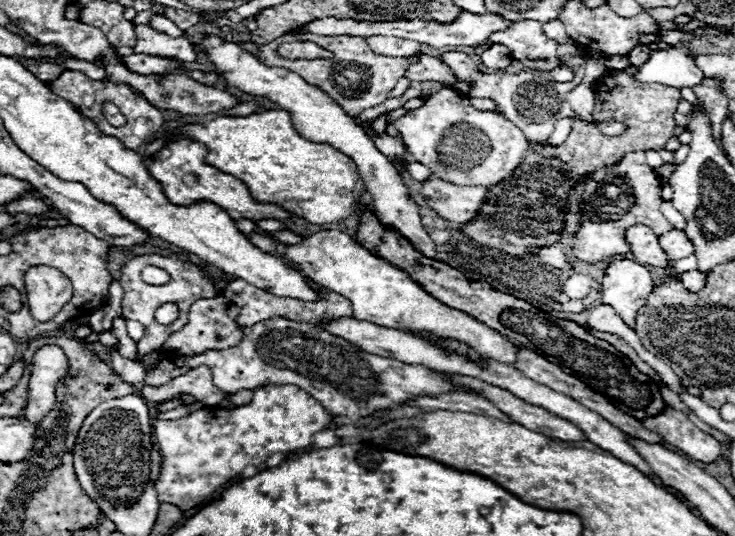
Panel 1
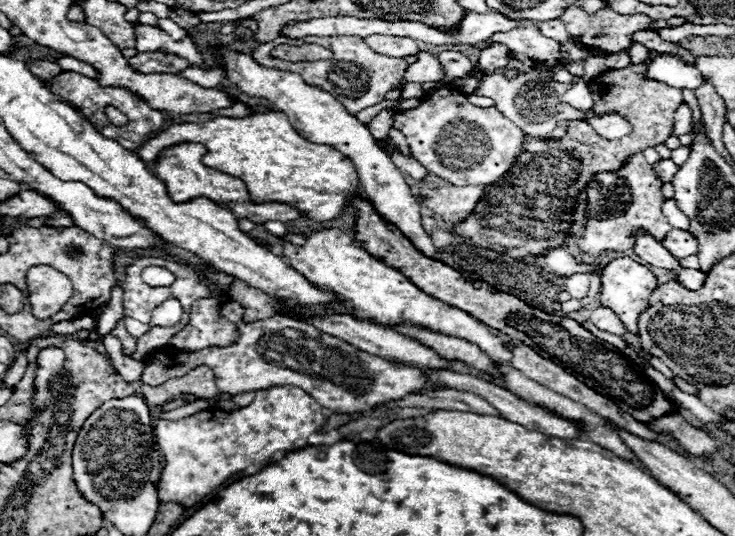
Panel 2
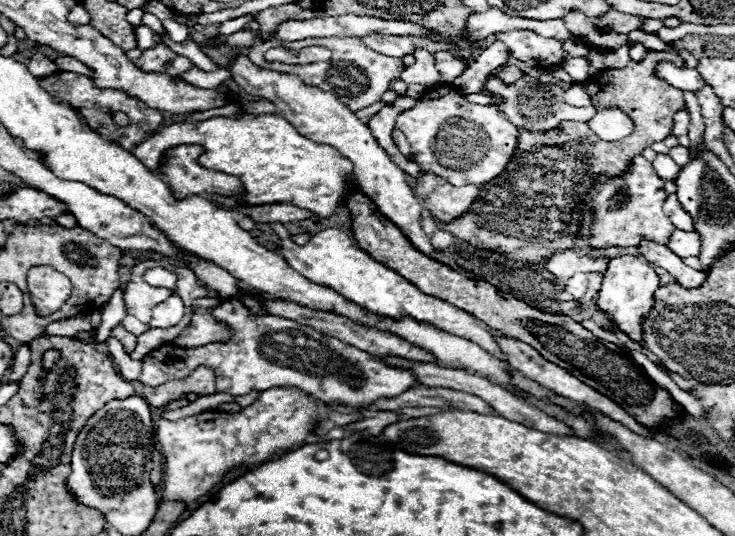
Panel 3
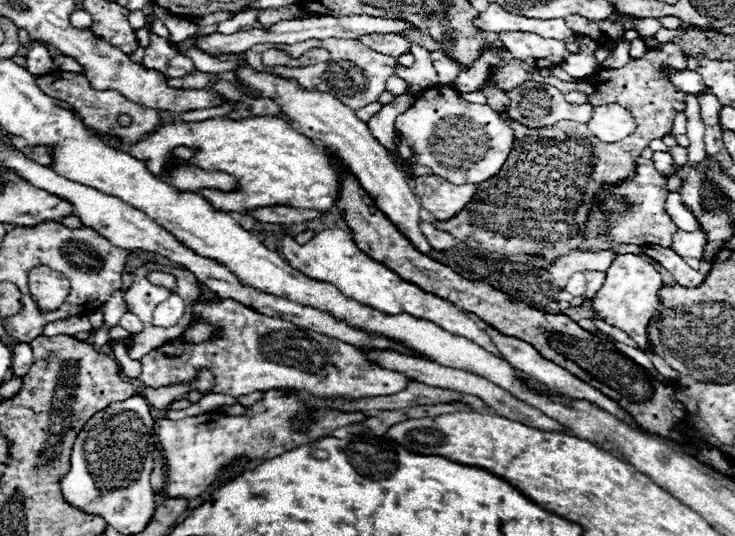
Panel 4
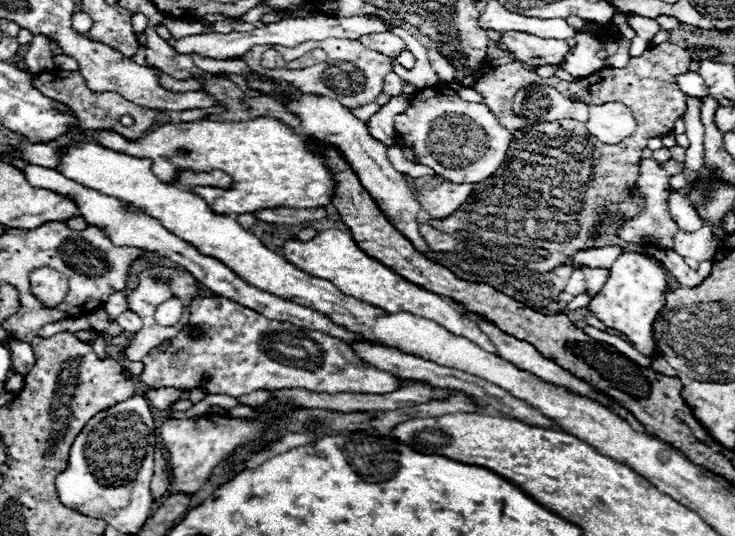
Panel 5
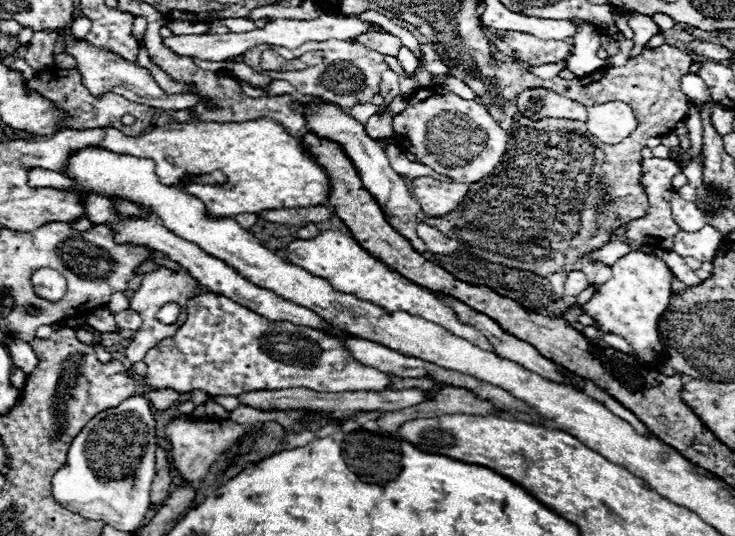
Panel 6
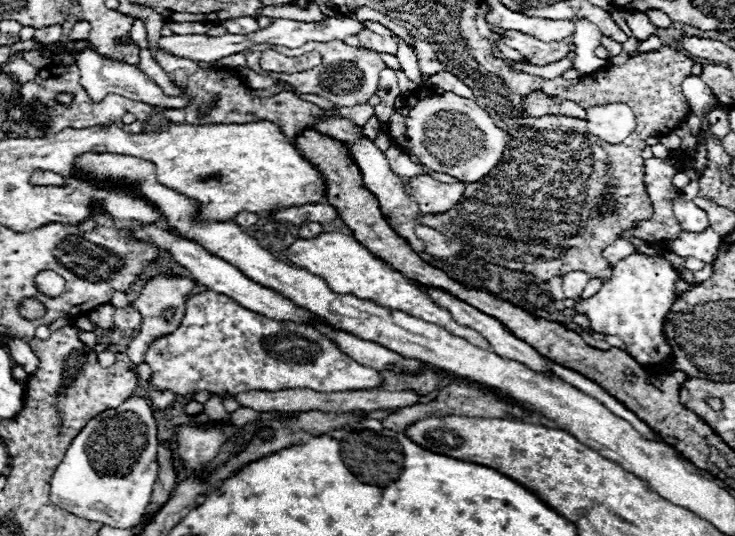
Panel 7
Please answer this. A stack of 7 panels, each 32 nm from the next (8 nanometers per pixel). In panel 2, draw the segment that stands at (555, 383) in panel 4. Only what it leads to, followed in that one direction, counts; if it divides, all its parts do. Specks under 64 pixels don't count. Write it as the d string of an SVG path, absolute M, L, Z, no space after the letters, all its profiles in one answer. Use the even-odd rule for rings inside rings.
M504 340L504 346L512 352L510 366L514 366L516 370L520 370L520 372L522 372L524 376L528 376L530 380L536 380L538 384L542 384L542 386L546 386L546 388L550 388L550 390L554 390L554 392L558 392L558 394L562 394L562 396L568 396L570 400L576 400L576 402L580 402L580 404L588 406L592 412L596 412L596 414L600 414L600 416L608 418L610 422L614 422L614 424L622 426L624 430L632 432L632 434L636 434L636 436L642 436L642 438L646 438L646 440L656 440L656 438L658 438L658 434L656 434L656 432L648 430L644 424L640 424L638 420L634 420L632 416L628 416L628 414L626 414L626 412L624 412L618 404L614 404L614 402L612 402L612 400L608 400L606 396L600 396L598 392L594 392L592 388L588 388L586 384L582 384L580 380L576 380L572 374L564 372L564 368L560 368L560 366L556 366L556 364L552 364L552 362L544 360L544 358L542 358L536 350L528 348L526 344L520 344L518 340L516 340L516 342L512 342L512 340Z

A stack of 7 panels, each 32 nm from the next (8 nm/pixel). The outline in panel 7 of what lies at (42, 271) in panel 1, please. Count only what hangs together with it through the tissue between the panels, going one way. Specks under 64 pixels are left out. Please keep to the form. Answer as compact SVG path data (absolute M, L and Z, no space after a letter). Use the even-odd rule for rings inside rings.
M44 270L36 276L36 286L40 292L48 296L58 296L64 292L64 280L60 280L60 276L50 270Z

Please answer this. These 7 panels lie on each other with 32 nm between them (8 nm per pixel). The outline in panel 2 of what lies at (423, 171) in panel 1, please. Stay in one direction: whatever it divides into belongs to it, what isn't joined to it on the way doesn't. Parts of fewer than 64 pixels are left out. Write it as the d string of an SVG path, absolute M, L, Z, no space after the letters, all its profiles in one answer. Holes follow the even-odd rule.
M393 149L388 153L392 162L403 172L412 178L420 180L428 174L428 171L416 160L403 156L398 150Z

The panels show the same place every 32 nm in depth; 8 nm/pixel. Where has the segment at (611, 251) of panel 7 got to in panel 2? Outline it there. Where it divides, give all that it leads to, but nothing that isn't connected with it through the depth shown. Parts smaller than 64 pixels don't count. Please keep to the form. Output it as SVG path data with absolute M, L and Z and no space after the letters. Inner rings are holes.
M556 248L556 250L550 250L544 260L548 262L548 270L552 270L554 274L558 276L572 276L576 272L590 272L590 264L584 264L584 262L578 262L570 252L566 252L566 248Z

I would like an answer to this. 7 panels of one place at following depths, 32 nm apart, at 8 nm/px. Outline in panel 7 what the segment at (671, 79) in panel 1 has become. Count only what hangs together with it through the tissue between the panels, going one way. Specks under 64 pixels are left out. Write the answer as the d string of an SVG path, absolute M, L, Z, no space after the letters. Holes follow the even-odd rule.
M688 76L682 84L682 92L684 96L688 96L690 112L700 118L708 116L718 106L718 100L712 96L712 90L698 76Z

